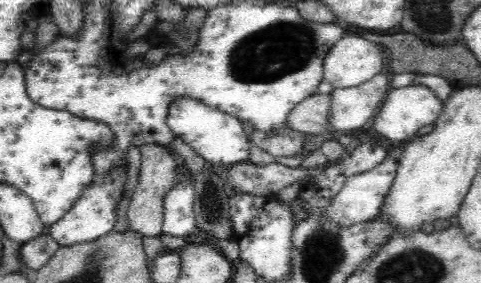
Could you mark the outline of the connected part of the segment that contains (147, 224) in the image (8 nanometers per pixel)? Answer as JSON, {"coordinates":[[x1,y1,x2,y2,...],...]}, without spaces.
{"coordinates":[[143,145,141,147,141,171,139,171,139,185,135,187,131,205,127,209,127,223,131,231,141,233,143,237,161,237,163,235,163,223,165,223,165,211,163,201,169,189,179,179,179,165,175,163,169,147,159,145]]}

